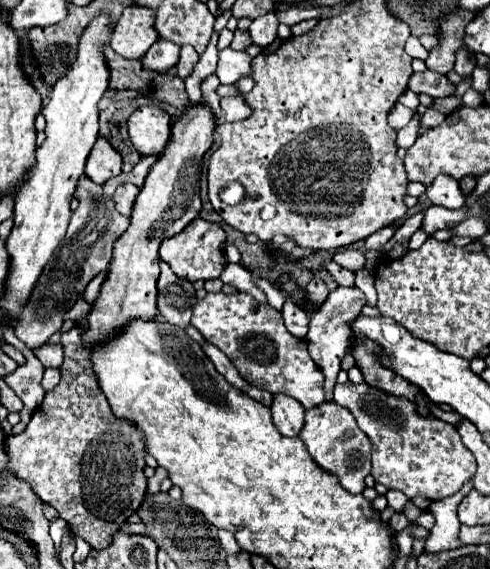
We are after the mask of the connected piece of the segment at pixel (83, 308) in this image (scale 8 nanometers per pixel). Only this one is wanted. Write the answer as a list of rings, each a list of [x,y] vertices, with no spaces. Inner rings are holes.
[[[79,299],[79,301],[65,313],[65,319],[73,319],[73,321],[81,323],[81,319],[85,319],[85,315],[89,315],[89,303],[85,303],[83,299]]]

